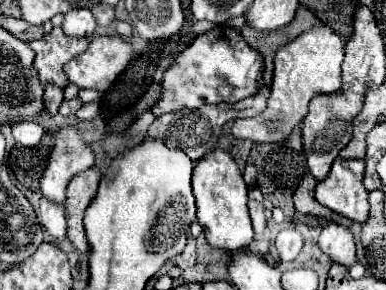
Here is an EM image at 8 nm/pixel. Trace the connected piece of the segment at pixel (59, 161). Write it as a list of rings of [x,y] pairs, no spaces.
[[[75,125],[57,127],[51,133],[55,137],[55,157],[49,159],[39,185],[47,199],[65,205],[65,187],[69,179],[75,173],[93,167],[95,155]]]

